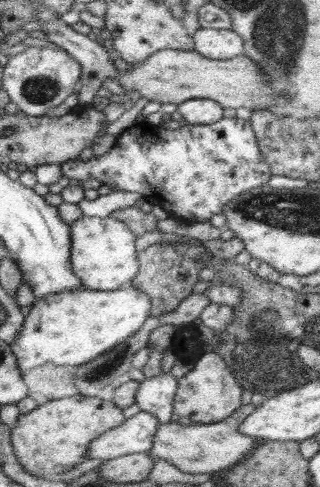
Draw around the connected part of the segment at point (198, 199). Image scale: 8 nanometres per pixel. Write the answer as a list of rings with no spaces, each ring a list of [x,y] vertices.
[[[222,117],[218,122],[214,124],[189,124],[183,123],[178,129],[170,129],[162,127],[162,125],[152,125],[148,122],[142,122],[142,124],[135,124],[129,128],[123,130],[117,137],[115,145],[102,156],[96,156],[95,154],[86,161],[79,160],[79,158],[72,159],[63,162],[60,165],[62,175],[64,178],[74,181],[88,181],[90,179],[96,179],[107,186],[110,186],[114,192],[138,192],[142,195],[144,199],[151,199],[155,204],[160,205],[168,215],[174,217],[174,219],[180,219],[186,223],[198,223],[198,222],[209,222],[210,219],[217,214],[221,214],[223,209],[231,202],[231,200],[236,199],[241,196],[244,192],[249,192],[250,190],[261,188],[265,186],[270,180],[270,167],[266,164],[260,149],[258,149],[258,139],[254,135],[252,130],[252,124],[249,120],[244,120],[242,118],[234,117]]]

